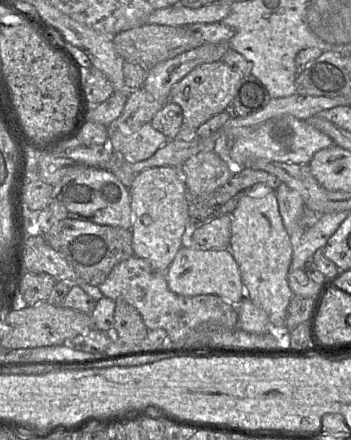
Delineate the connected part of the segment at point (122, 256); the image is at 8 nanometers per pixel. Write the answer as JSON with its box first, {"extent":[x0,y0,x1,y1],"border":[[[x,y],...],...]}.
{"extent":[44,218,132,286],"border":[[[65,218],[56,221],[44,239],[58,251],[73,268],[79,280],[92,286],[103,283],[112,269],[132,257],[132,233],[121,227],[99,225],[87,220]]]}

